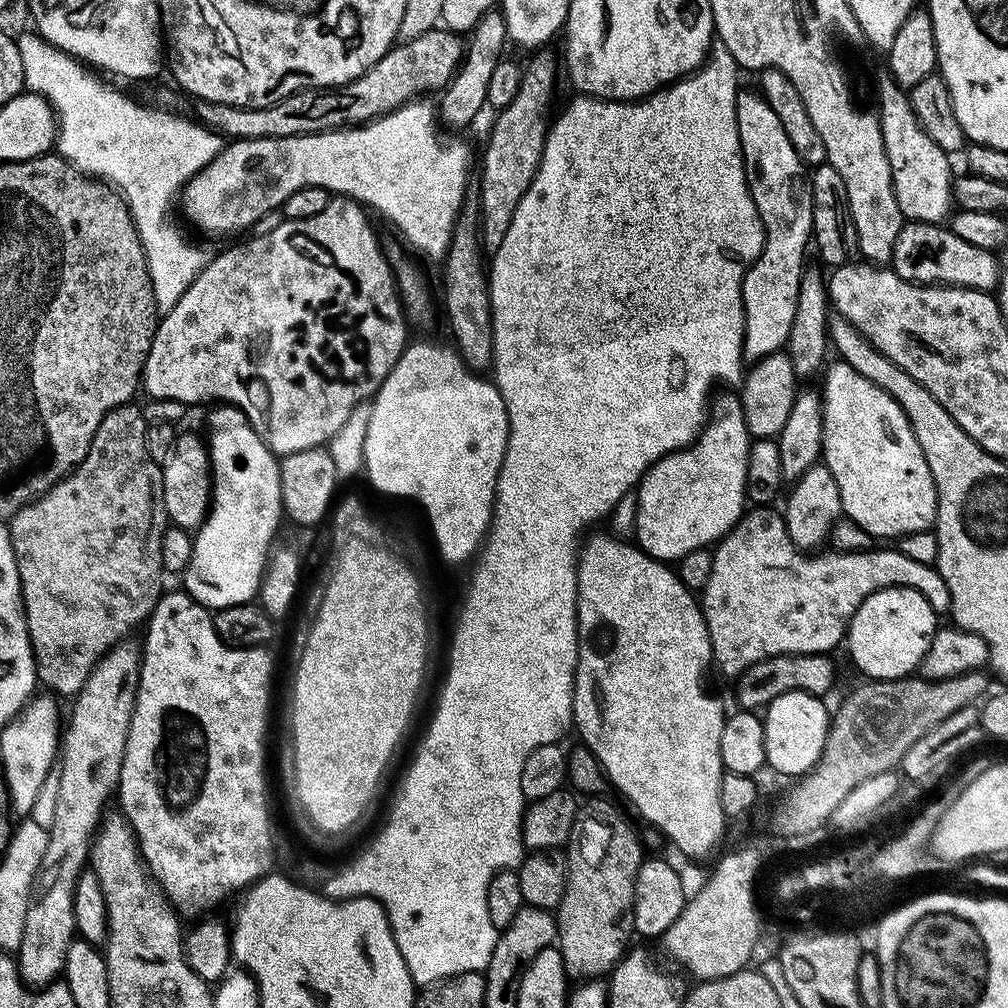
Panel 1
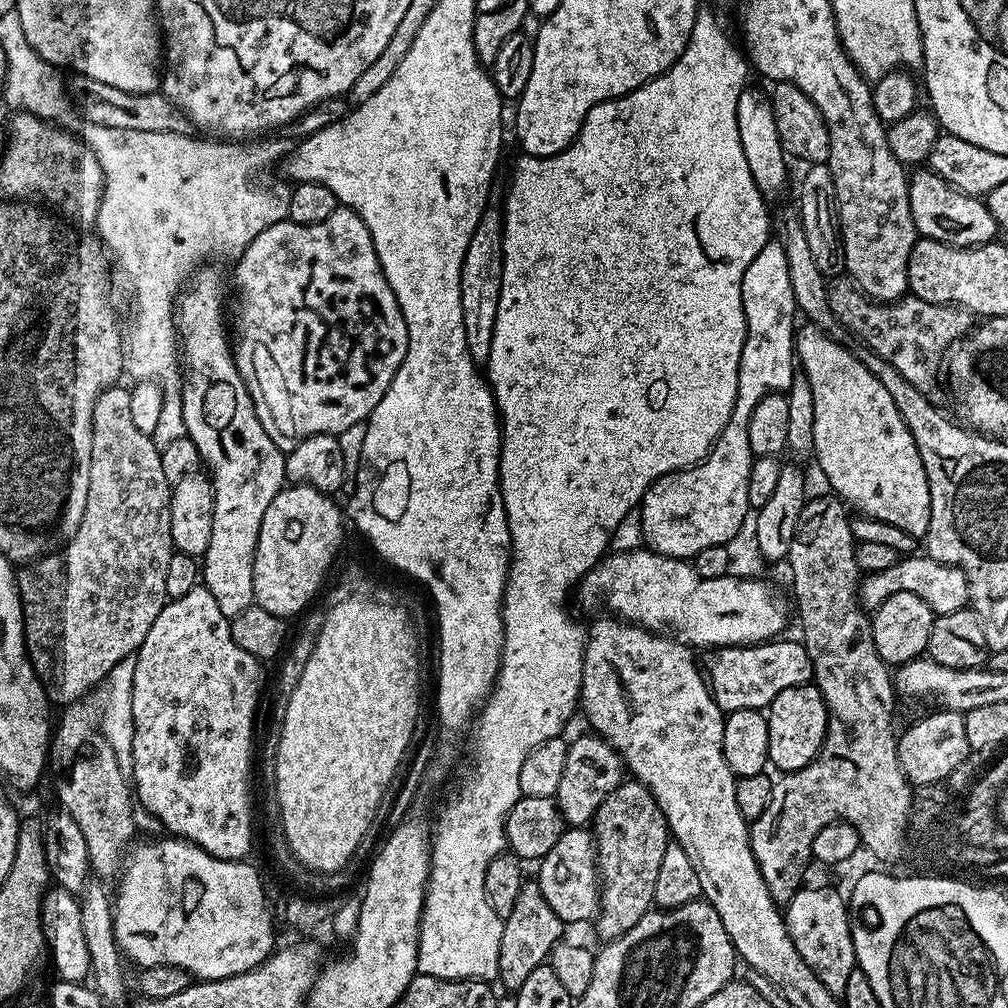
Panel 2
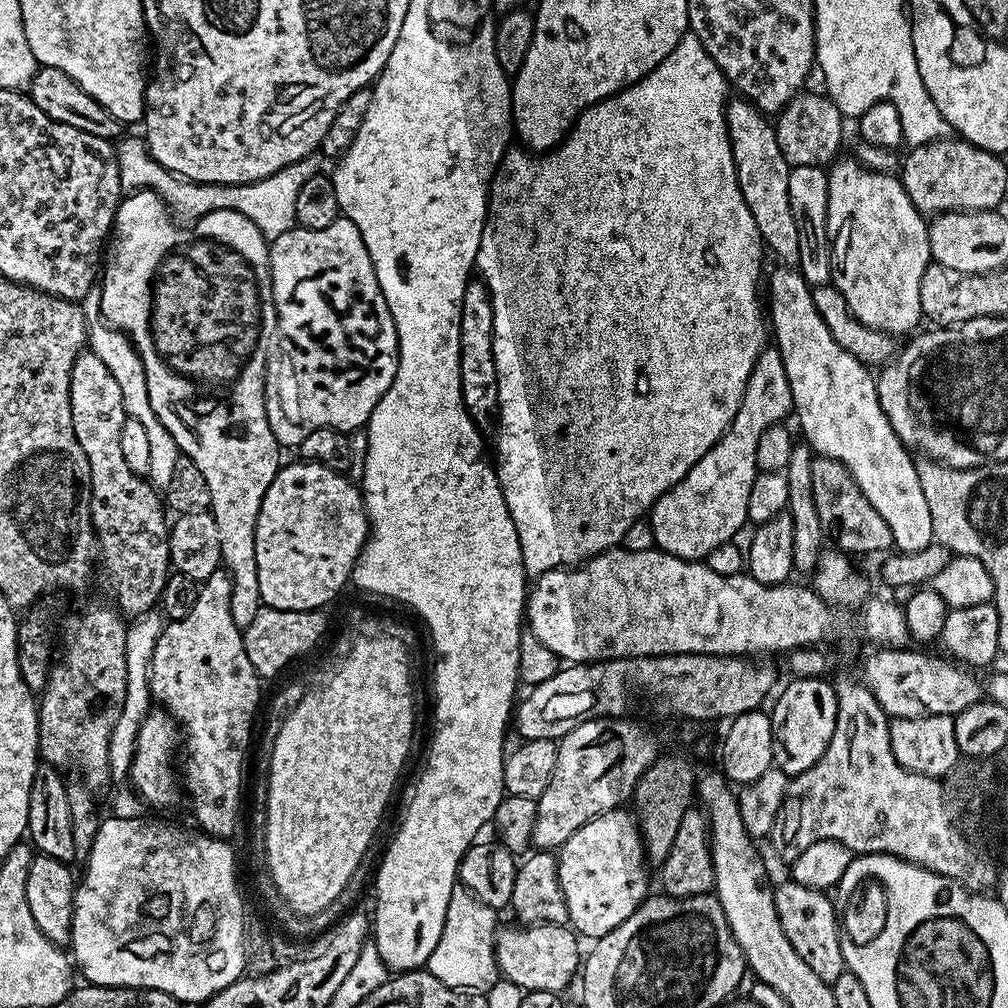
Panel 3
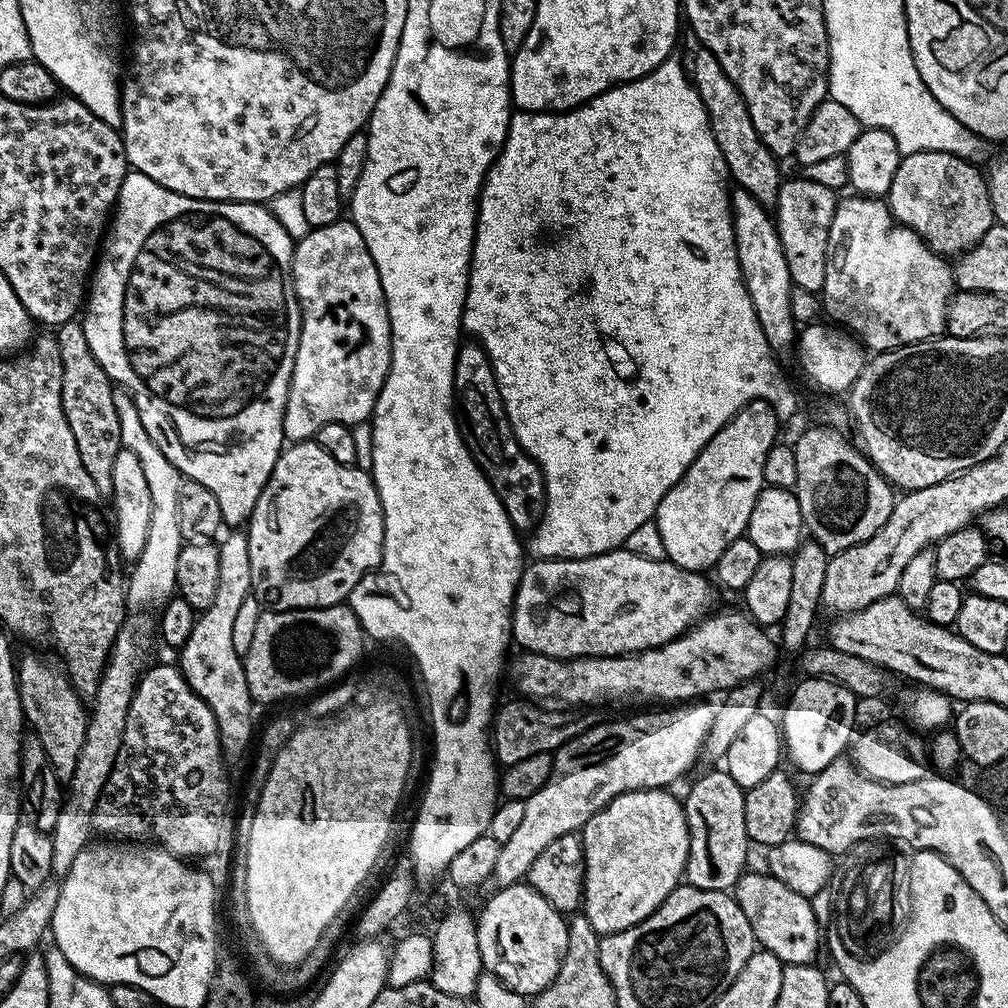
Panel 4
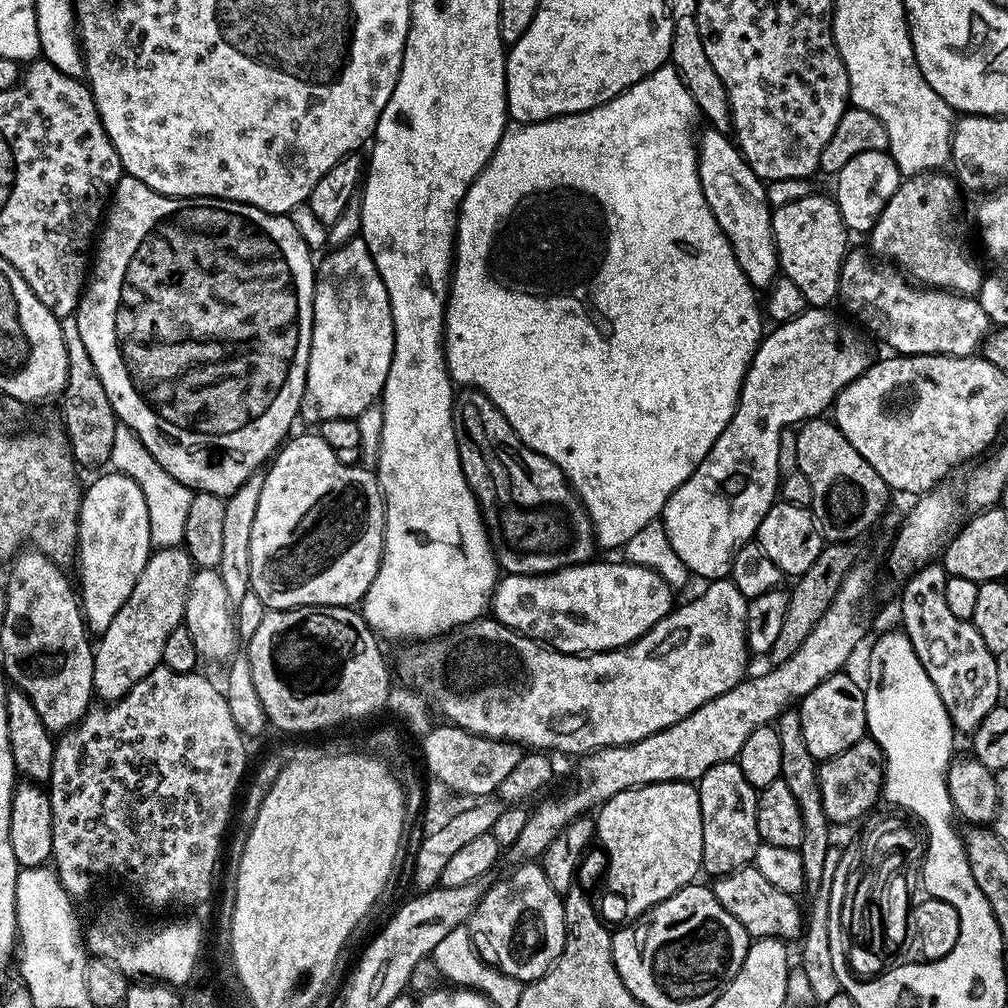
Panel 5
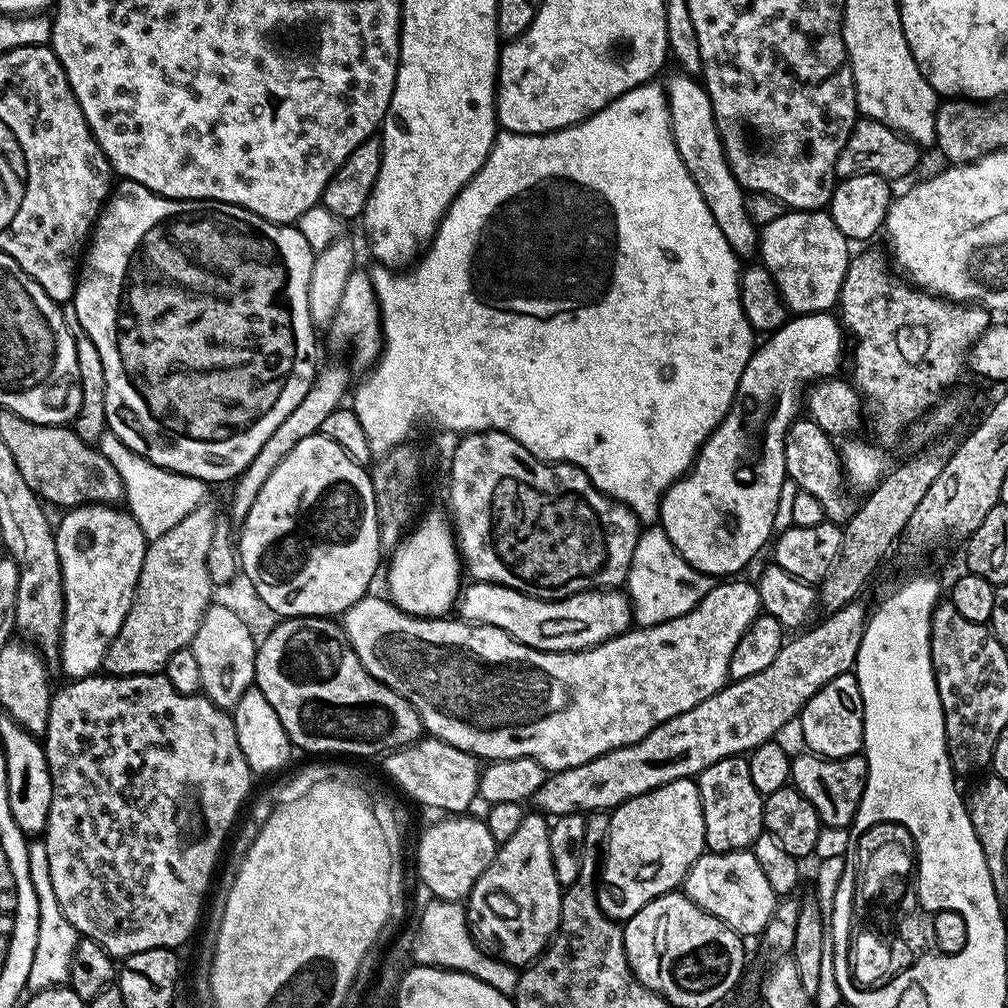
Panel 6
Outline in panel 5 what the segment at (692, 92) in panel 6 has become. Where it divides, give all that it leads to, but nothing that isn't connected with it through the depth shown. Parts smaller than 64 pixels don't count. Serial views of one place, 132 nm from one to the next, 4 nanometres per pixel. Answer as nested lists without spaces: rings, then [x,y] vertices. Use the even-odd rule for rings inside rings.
[[[711,126],[705,127],[705,129],[704,133],[702,133],[703,131],[699,133],[696,149],[698,178],[702,182],[704,197],[722,230],[722,234],[726,234],[726,238],[734,250],[734,258],[738,258],[738,266],[742,266],[742,274],[746,274],[746,278],[752,283],[753,288],[767,290],[776,281],[780,260],[776,257],[776,243],[772,237],[773,209],[768,203],[768,189],[765,181],[756,177],[754,170],[750,170],[740,149],[725,133]]]

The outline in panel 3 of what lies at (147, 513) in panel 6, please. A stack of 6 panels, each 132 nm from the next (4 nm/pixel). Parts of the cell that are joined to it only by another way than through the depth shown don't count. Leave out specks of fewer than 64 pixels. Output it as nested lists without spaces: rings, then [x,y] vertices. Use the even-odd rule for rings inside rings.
[[[107,327],[91,329],[90,350],[94,354],[98,354],[98,358],[102,358],[102,362],[106,362],[106,370],[110,370],[110,374],[114,374],[114,382],[118,382],[118,386],[122,390],[125,413],[131,419],[142,422],[142,426],[146,426],[146,438],[150,441],[150,470],[147,479],[151,480],[153,486],[158,490],[166,490],[170,486],[170,478],[174,475],[174,462],[178,462],[178,458],[182,455],[180,447],[174,442],[170,430],[166,430],[166,426],[154,412],[154,406],[150,404],[148,382],[144,366],[140,361],[140,353],[119,328]],[[159,611],[143,612],[128,624],[126,634],[126,702],[122,706],[122,714],[118,718],[118,726],[114,726],[114,734],[110,734],[110,770],[111,783],[120,788],[128,788],[132,774],[132,763],[136,754],[138,730],[142,726],[144,716],[150,710],[150,693],[148,690],[148,667],[154,654],[154,646],[162,634],[165,617]]]

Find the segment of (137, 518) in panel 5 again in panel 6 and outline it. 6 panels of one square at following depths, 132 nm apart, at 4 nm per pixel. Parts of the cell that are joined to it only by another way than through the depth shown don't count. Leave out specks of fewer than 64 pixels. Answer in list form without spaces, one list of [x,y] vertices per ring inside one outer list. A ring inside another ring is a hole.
[[[84,504],[80,508],[67,509],[61,516],[64,517],[61,518],[60,524],[58,520],[54,528],[56,545],[58,546],[58,562],[62,566],[62,590],[64,591],[64,621],[62,622],[62,634],[60,635],[60,659],[58,661],[58,667],[68,675],[68,678],[81,680],[83,676],[95,676],[103,669],[106,650],[110,646],[110,642],[114,642],[118,630],[122,630],[122,622],[130,610],[132,599],[136,593],[138,578],[142,570],[142,558],[148,549],[148,541],[144,539],[142,530],[131,512],[120,506],[110,504]]]

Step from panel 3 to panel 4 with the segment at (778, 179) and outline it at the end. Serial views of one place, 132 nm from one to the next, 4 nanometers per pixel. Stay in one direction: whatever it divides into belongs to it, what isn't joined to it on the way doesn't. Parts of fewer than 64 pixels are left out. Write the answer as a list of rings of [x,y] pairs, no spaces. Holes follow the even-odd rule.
[[[688,34],[682,40],[682,48],[688,51],[686,71],[692,77],[692,84],[702,98],[702,106],[706,106],[708,124],[712,127],[714,142],[718,142],[720,153],[724,159],[727,175],[739,187],[747,190],[751,196],[758,198],[758,202],[765,206],[775,205],[778,190],[782,183],[778,157],[764,145],[758,130],[754,130],[754,122],[750,118],[750,110],[734,82],[722,70],[718,58],[705,44],[701,44],[695,36]],[[733,176],[733,177],[732,177]]]

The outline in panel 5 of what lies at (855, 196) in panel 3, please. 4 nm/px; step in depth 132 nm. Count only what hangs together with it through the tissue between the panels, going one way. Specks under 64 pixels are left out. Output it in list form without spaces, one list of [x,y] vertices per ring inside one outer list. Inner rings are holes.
[[[856,250],[849,251],[848,255],[844,258],[844,265],[840,271],[838,300],[839,303],[844,303],[845,310],[853,316],[851,319],[855,321],[857,325],[863,326],[869,333],[872,331],[882,343],[889,344],[889,346],[892,347],[891,351],[893,353],[901,356],[970,356],[981,351],[982,345],[990,335],[990,321],[986,310],[982,310],[979,299],[970,296],[958,296],[955,292],[945,292],[943,290],[921,290],[919,287],[913,286],[910,283],[909,277],[893,267],[891,263],[881,262],[879,259],[869,255],[867,251],[864,252],[856,252]]]

